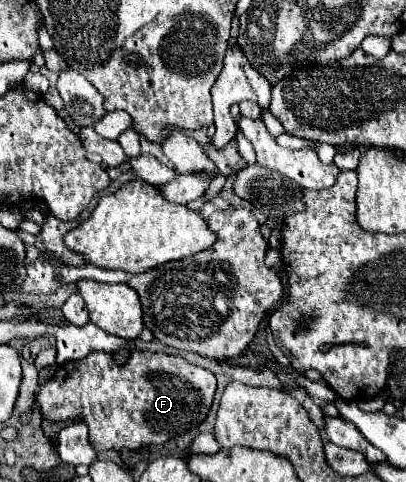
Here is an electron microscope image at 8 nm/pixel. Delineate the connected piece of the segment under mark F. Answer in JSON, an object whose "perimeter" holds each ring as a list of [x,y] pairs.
{"perimeter":[[[92,351],[80,361],[64,363],[56,369],[54,377],[48,379],[36,399],[42,409],[42,419],[52,423],[64,423],[64,421],[82,421],[88,425],[90,431],[90,445],[96,453],[108,451],[108,449],[128,449],[128,451],[140,451],[142,447],[150,445],[162,445],[172,437],[184,435],[186,431],[198,427],[212,405],[216,391],[216,377],[196,365],[190,365],[186,359],[178,355],[166,355],[166,353],[150,353],[150,351],[136,351],[128,357],[126,363],[118,365],[114,361],[112,353],[106,351]]]}

